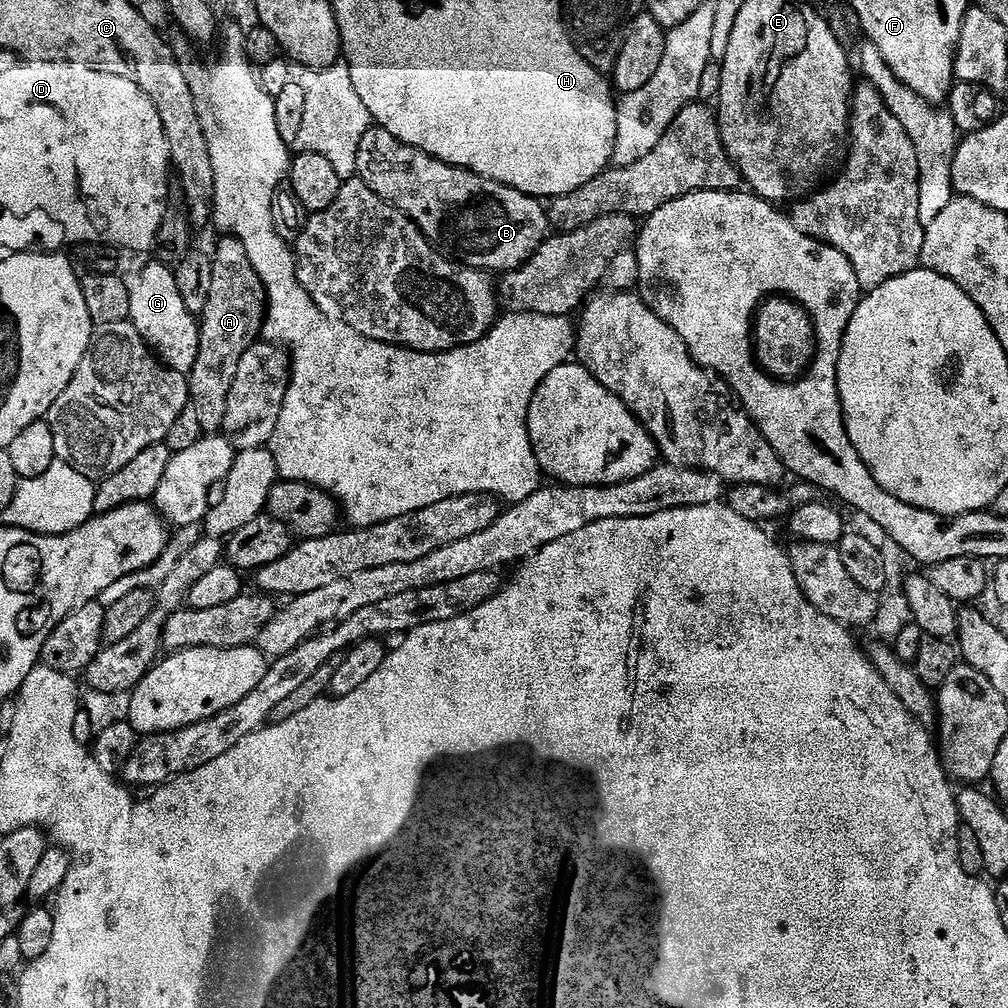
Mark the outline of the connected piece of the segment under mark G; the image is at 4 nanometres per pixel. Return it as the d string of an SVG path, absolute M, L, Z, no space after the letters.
M159 262L151 263L141 270L140 277L136 281L134 279L131 281L130 287L132 293L130 294L130 314L128 315L128 320L138 330L138 334L142 334L142 338L148 341L149 348L169 368L176 372L191 373L200 350L199 319L194 314L190 314L190 310L186 310L186 306L182 302L182 294L178 290L175 271L167 264Z

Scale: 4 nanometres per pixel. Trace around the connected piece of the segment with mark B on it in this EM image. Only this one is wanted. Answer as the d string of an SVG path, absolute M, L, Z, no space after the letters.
M374 126L366 138L362 138L356 170L359 179L364 180L374 194L381 196L387 204L393 204L399 212L405 212L433 246L451 254L461 264L469 264L471 268L482 268L489 274L512 272L523 266L550 235L548 213L537 197L527 196L510 186L467 172L465 168L455 168L435 160L430 154L394 138L394 134L384 128Z

